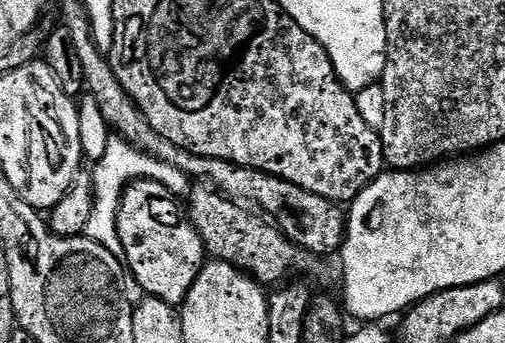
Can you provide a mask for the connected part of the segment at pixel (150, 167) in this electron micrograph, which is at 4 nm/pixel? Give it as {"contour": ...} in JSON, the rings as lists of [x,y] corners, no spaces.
{"contour":[[[120,137],[108,140],[103,157],[92,164],[91,174],[93,176],[93,204],[91,205],[91,217],[87,220],[87,229],[83,235],[84,238],[103,245],[103,249],[107,249],[107,253],[118,257],[123,256],[123,245],[119,241],[119,229],[117,228],[119,205],[123,193],[135,180],[153,179],[174,193],[188,192],[191,187],[188,175],[163,161],[159,161],[154,155],[139,150],[138,147]]]}

